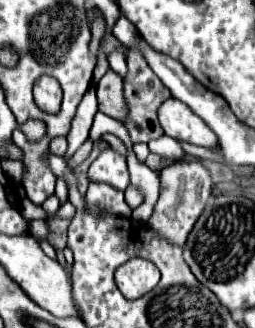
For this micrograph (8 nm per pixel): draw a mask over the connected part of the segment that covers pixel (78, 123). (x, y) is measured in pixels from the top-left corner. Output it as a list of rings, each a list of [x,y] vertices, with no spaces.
[[[90,87],[76,111],[76,117],[72,121],[72,129],[68,133],[68,153],[66,157],[70,157],[86,139],[88,139],[88,131],[92,125],[92,117],[98,111],[98,103],[96,103],[96,89]]]

